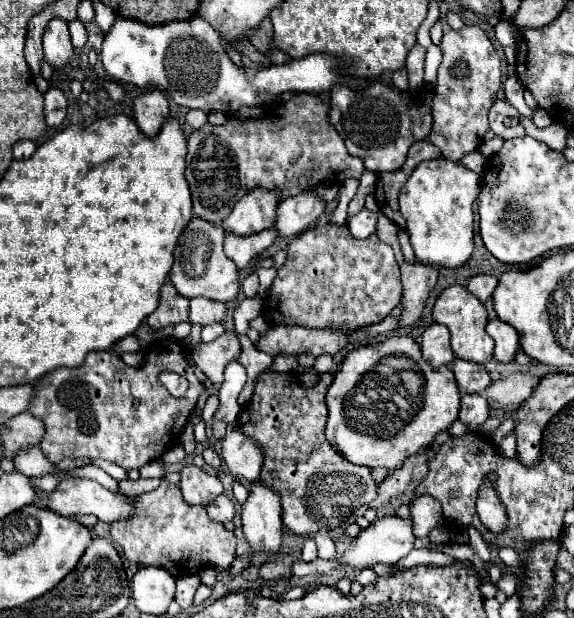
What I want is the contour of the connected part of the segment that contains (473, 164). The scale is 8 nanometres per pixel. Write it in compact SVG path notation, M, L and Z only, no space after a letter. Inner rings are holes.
M474 151L474 153L468 153L466 157L462 157L458 163L462 165L462 167L466 167L466 169L470 169L470 171L474 171L474 173L482 173L484 171L484 157L482 157L482 153L480 151Z

